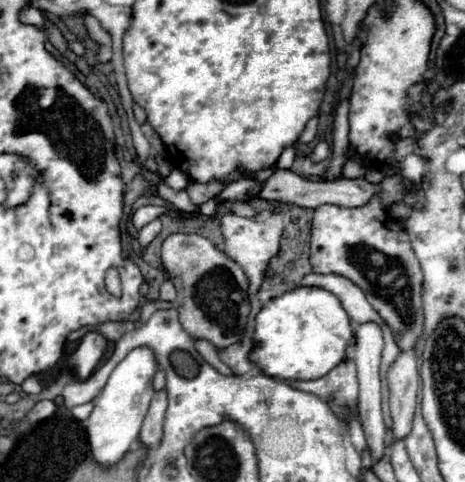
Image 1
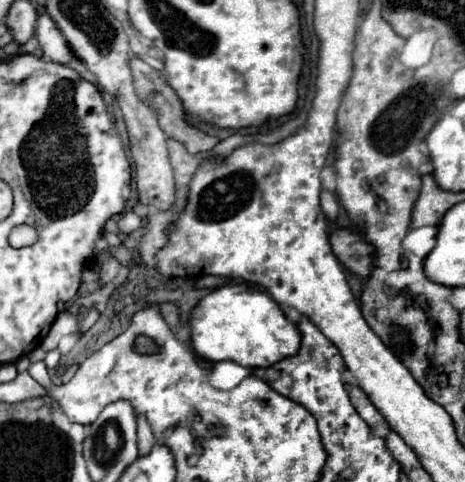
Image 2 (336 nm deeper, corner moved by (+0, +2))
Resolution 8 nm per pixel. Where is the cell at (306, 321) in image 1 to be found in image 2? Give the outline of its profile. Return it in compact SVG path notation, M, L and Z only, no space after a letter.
M224 285L202 297L190 315L192 349L208 361L236 361L248 369L270 367L300 347L300 331L264 291L246 285Z

